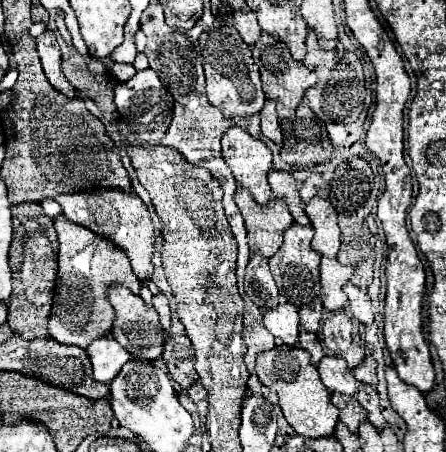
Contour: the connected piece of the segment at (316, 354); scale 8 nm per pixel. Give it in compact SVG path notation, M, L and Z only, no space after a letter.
M302 331L302 333L300 333L298 343L300 343L300 347L302 347L302 349L306 349L306 351L312 355L312 363L314 363L314 365L318 365L318 363L320 363L320 359L324 357L322 343L318 341L318 337L316 337L314 333L306 333L306 331Z

